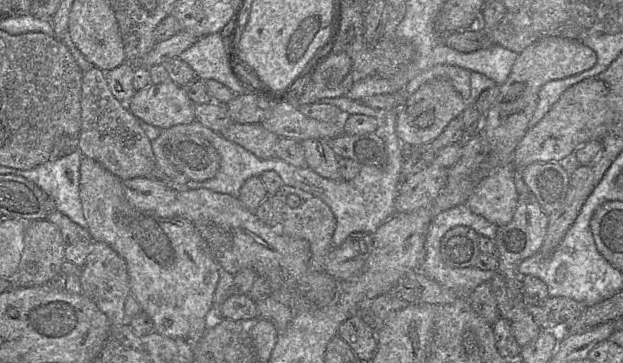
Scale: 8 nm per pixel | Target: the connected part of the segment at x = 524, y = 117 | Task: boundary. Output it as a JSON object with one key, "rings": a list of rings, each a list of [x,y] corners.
{"rings":[[[554,36],[541,38],[518,54],[508,78],[499,87],[495,102],[483,116],[479,133],[484,134],[489,142],[490,154],[487,161],[492,169],[465,202],[474,214],[496,226],[503,226],[511,221],[519,195],[513,180],[512,153],[528,130],[541,87],[549,81],[584,72],[595,63],[595,52],[582,42]]]}

